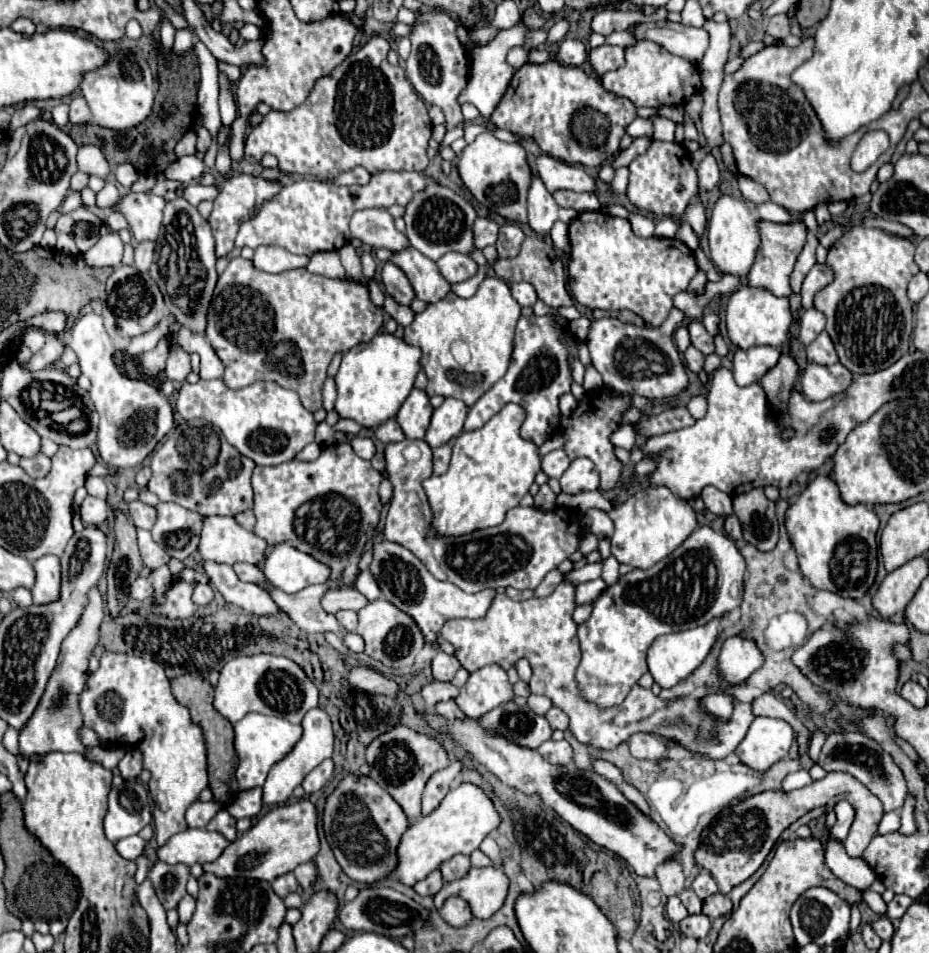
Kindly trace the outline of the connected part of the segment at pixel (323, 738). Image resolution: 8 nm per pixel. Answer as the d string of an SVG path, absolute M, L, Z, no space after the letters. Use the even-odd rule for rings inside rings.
M313 708L305 714L303 718L303 736L301 740L293 746L293 750L279 760L267 774L267 780L263 784L263 804L267 806L277 806L277 804L285 804L293 790L303 782L303 778L315 768L319 766L319 762L323 762L325 758L331 758L333 754L333 730L331 730L331 718L327 716L325 710L321 708Z

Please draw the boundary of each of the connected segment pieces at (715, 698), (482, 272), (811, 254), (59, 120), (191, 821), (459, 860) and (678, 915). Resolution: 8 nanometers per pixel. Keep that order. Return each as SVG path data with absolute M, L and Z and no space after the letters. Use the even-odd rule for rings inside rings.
M717 692L717 694L709 694L703 698L703 708L711 714L715 714L717 718L729 718L731 710L733 710L733 696L729 692Z
M481 266L481 268L479 268L479 274L477 274L475 278L469 278L469 280L465 280L465 282L453 284L453 286L451 286L451 292L457 294L457 296L461 296L461 298L471 298L471 296L475 294L477 286L483 282L485 276L487 276L487 266Z
M809 230L807 232L807 244L803 246L797 262L795 262L795 268L793 268L793 274L791 274L791 288L793 292L799 292L801 290L801 282L805 278L805 274L811 270L811 266L815 264L815 248L817 248L819 240L817 236Z
M57 104L57 106L51 110L53 122L55 122L59 128L63 128L63 126L69 122L69 118L67 118L67 112L69 112L69 106L67 106L67 104Z
M211 800L211 802L193 802L185 814L187 826L189 828L205 828L207 822L221 810L221 804Z
M459 854L459 856L447 860L447 862L443 862L443 864L439 866L441 876L443 876L445 882L453 882L453 880L463 878L463 876L469 872L469 868L471 868L471 866L469 866L469 856L463 856L463 854Z
M671 896L667 900L667 908L665 910L667 910L667 916L669 916L671 922L681 922L687 916L687 910L685 910L685 906L681 904L681 900L677 896Z

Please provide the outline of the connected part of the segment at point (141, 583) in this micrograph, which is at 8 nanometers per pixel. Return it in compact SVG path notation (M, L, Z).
M139 576L131 584L131 598L135 598L135 600L149 600L151 596L153 596L153 586L149 584L149 580L145 576Z

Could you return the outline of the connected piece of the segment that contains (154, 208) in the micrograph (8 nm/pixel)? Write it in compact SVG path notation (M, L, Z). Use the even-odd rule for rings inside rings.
M127 192L113 210L121 212L131 228L131 234L137 242L143 240L157 240L157 234L161 230L161 218L163 218L163 206L165 200L161 196L149 196L149 194L135 194Z

